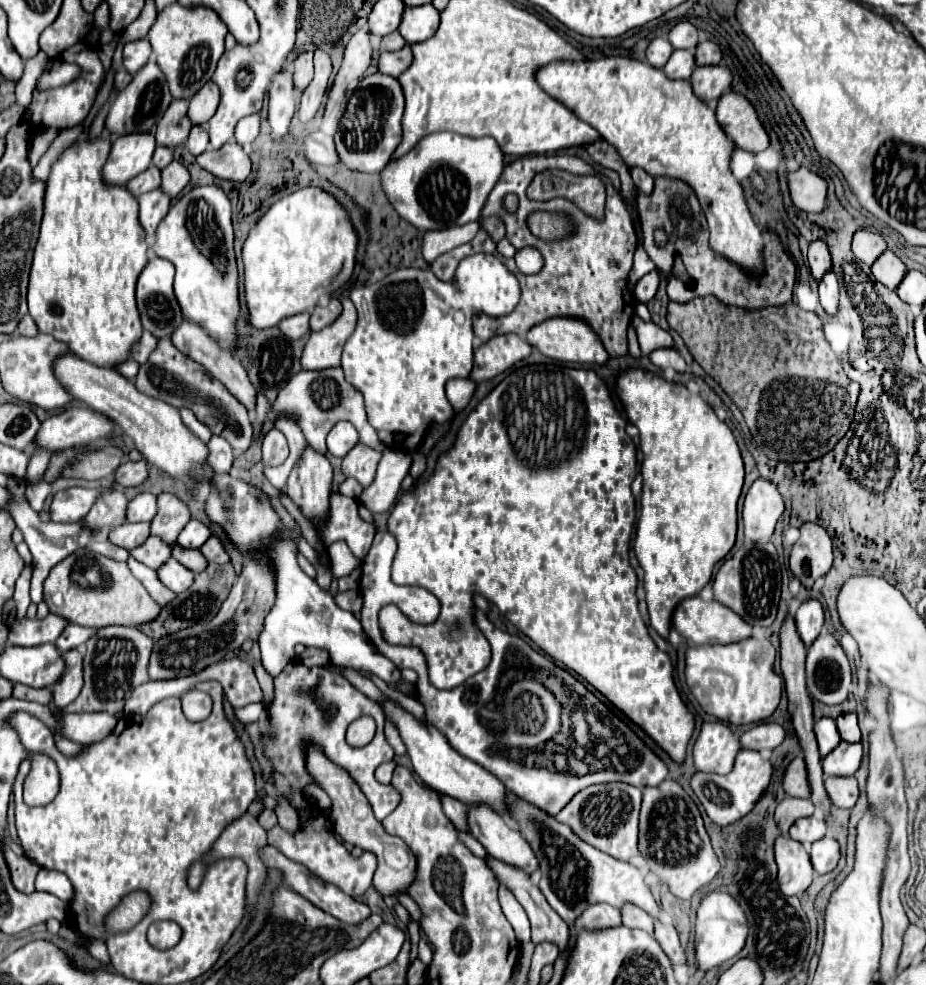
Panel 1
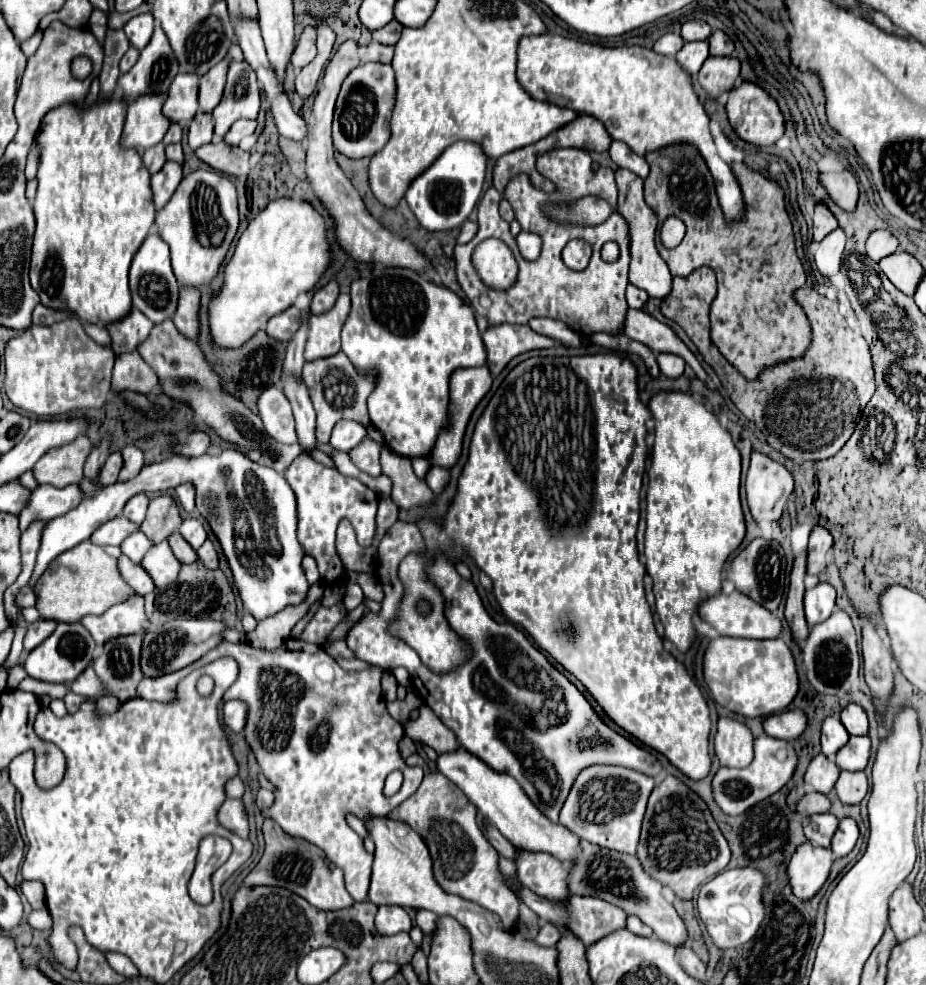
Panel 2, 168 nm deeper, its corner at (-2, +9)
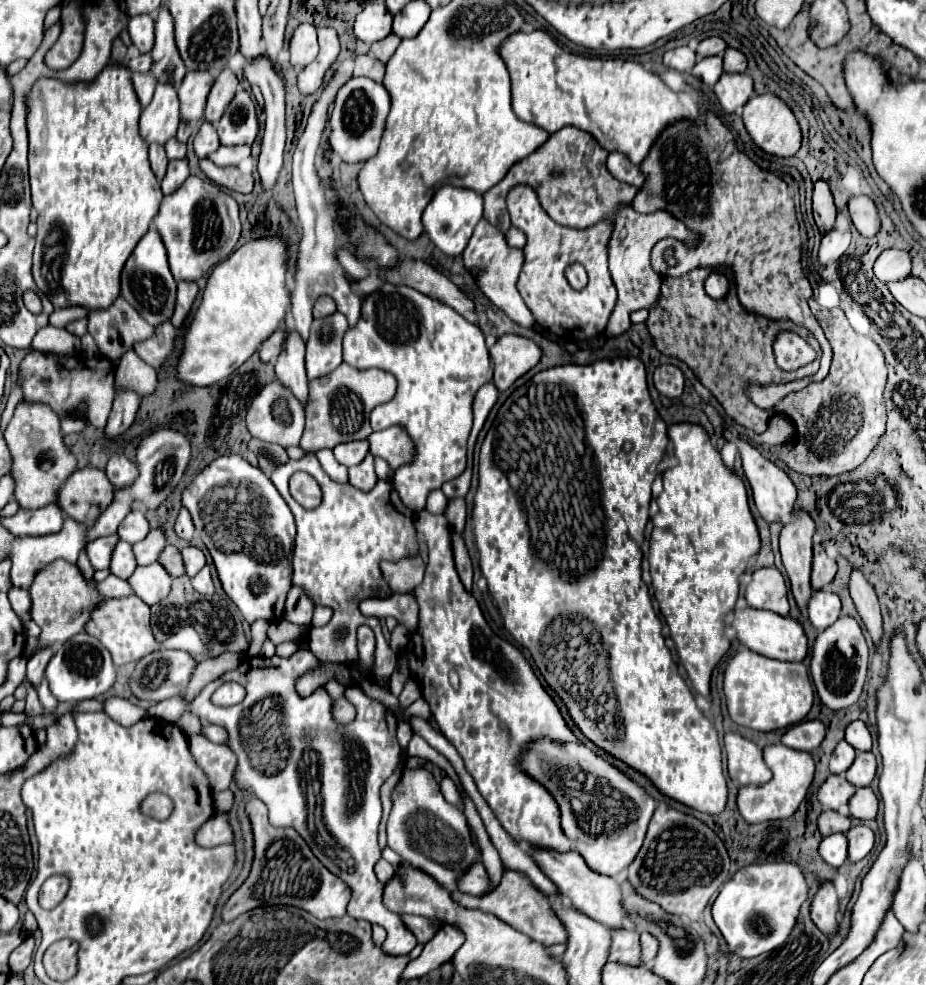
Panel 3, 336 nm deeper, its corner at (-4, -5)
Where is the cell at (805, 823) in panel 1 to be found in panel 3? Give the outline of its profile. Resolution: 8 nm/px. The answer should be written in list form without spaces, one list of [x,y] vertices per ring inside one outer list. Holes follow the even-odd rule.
[[[830,834],[830,836],[824,836],[824,838],[822,838],[818,852],[820,852],[820,856],[822,856],[830,866],[838,868],[838,866],[842,866],[842,864],[846,862],[846,858],[848,858],[846,848],[848,848],[848,844],[846,844],[846,836],[844,836],[844,834]]]

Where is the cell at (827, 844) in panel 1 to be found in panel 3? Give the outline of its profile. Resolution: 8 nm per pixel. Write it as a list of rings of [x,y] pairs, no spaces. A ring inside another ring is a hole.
[[[852,826],[846,832],[848,838],[848,860],[858,862],[862,860],[874,846],[874,834],[868,826]]]

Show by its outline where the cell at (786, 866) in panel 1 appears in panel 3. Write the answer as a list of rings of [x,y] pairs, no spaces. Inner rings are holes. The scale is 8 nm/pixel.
[[[820,882],[810,904],[810,918],[824,934],[832,934],[838,928],[836,914],[838,914],[836,888],[832,882]]]

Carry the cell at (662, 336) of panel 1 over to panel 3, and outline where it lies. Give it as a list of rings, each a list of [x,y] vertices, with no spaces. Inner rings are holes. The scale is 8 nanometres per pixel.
[[[729,428],[724,430],[724,437],[727,441],[734,442],[738,446],[738,452],[740,452],[740,458],[742,458],[742,466],[744,466],[744,474],[746,474],[746,478],[750,482],[754,504],[756,504],[760,516],[768,524],[772,524],[772,522],[788,522],[790,514],[794,510],[794,504],[796,504],[796,486],[792,484],[788,474],[784,470],[780,470],[776,464],[772,464],[770,460],[766,460],[752,444],[748,444],[746,440],[735,436]]]

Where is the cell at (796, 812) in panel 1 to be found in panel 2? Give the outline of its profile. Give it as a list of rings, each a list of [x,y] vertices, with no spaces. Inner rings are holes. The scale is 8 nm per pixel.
[[[810,792],[798,802],[798,814],[802,818],[812,816],[812,814],[824,814],[824,812],[830,812],[830,806],[832,804],[830,804],[828,796],[818,794],[818,792]]]

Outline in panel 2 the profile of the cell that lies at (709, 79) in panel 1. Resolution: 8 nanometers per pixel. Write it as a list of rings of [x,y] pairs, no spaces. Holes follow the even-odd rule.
[[[710,56],[698,74],[698,82],[712,98],[718,98],[722,92],[730,92],[734,88],[738,76],[740,76],[738,58]]]

